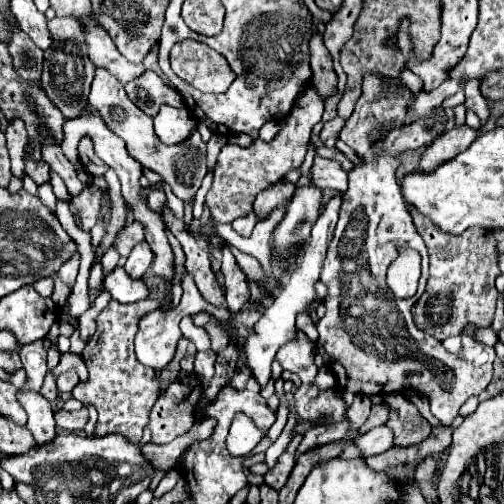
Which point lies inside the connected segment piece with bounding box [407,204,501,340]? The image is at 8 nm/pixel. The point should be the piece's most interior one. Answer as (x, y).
(461, 291)

